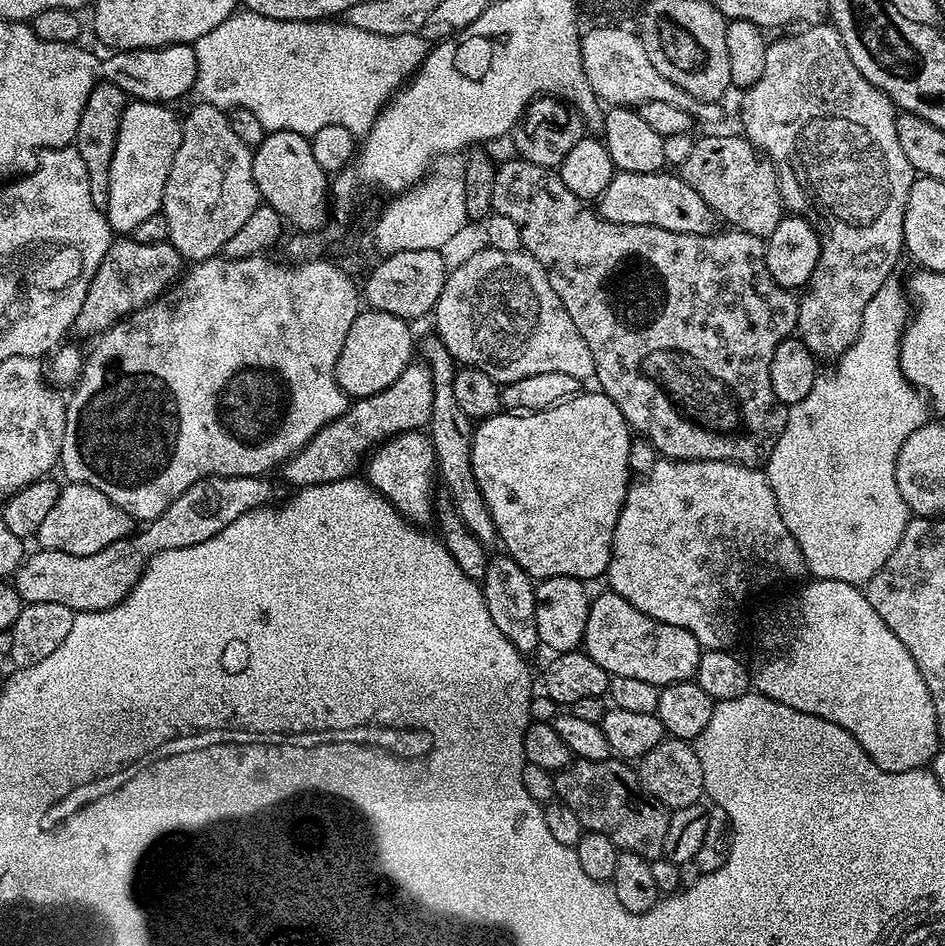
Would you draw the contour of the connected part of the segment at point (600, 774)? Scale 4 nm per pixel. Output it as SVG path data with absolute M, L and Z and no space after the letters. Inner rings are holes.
M619 758L573 759L572 772L555 773L553 790L559 803L578 814L578 822L589 832L604 834L617 848L638 854L649 862L663 857L669 809L652 799L640 785L637 769Z

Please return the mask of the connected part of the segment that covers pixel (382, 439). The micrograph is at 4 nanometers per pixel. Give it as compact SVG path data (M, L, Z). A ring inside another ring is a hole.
M413 362L398 374L398 378L386 390L373 396L361 396L355 402L349 403L348 408L338 418L328 421L312 440L307 440L292 456L288 457L282 465L284 480L293 484L293 489L308 488L311 484L325 484L335 480L346 480L353 475L356 467L365 463L366 457L375 452L382 444L388 443L394 436L402 432L415 432L428 428L428 419L434 406L434 386L430 378L430 370L422 362Z

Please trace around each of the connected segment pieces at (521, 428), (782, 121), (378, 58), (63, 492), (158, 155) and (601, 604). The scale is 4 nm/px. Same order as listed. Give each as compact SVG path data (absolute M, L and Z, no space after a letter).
M599 390L583 391L570 400L564 400L553 408L547 408L545 412L497 414L475 425L472 434L472 465L474 466L474 478L478 482L478 490L482 490L482 498L486 498L486 506L490 510L490 518L494 518L499 543L501 545L504 543L503 551L511 556L533 581L539 582L555 576L573 576L576 580L591 582L595 576L603 577L607 573L608 563L612 557L614 526L618 522L620 507L624 504L624 495L630 487L628 435L630 435L628 423L624 421L624 416L618 410L618 406L614 406L611 398Z
M823 22L815 26L804 28L797 36L784 36L781 40L773 39L766 50L766 70L762 70L762 78L754 82L754 86L743 89L740 100L740 124L743 135L760 153L768 157L769 162L776 171L776 180L780 184L780 199L783 207L791 215L802 216L810 221L818 235L820 235L820 253L818 254L818 266L814 266L814 274L808 279L798 303L800 313L798 314L799 339L812 351L812 355L821 361L835 361L844 355L846 349L854 346L858 334L862 330L862 318L866 306L870 306L870 298L878 294L878 290L893 275L896 263L900 260L900 252L905 251L904 246L904 215L906 214L906 198L910 198L910 186L918 178L918 173L910 166L910 158L902 150L896 133L896 115L898 109L890 97L882 90L878 90L862 74L858 74L858 66L850 62L850 54L846 54L846 46L838 34L838 30L831 23Z
M240 10L226 22L214 26L214 30L210 30L210 34L202 34L196 39L194 45L194 96L199 103L209 104L215 108L250 110L250 114L255 114L258 122L262 122L265 133L293 132L311 138L318 130L322 130L322 126L346 126L346 130L350 130L358 138L363 138L374 126L384 105L420 71L420 64L428 57L429 51L429 41L414 34L383 36L382 34L370 34L370 30L358 30L358 26L350 26L343 22L279 20L278 18L266 18L257 12Z
M65 483L58 494L58 500L51 507L50 514L43 519L42 526L34 537L40 548L62 550L68 554L98 554L119 540L127 540L133 535L133 517L89 484Z
M133 99L125 103L114 158L110 162L110 202L106 209L113 233L130 234L145 218L164 206L166 178L182 142L182 120L167 104Z
M604 590L597 600L595 597L591 606L582 648L608 672L609 677L639 678L657 686L677 684L695 677L702 649L694 634L634 610L630 602L611 590Z

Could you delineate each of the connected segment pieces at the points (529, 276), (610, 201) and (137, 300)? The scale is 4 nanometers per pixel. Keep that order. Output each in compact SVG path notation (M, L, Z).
M486 247L462 266L451 269L436 303L435 316L435 333L446 350L450 350L457 365L482 370L482 374L494 378L501 386L518 382L518 378L530 378L530 374L550 374L553 370L558 374L574 374L574 378L581 382L595 377L590 346L582 342L578 326L570 322L566 306L562 306L558 294L554 294L554 286L550 286L550 278L546 278L546 270L542 270L539 262L523 250L503 252Z
M661 170L650 174L617 171L598 199L598 211L603 220L619 224L649 224L671 232L689 232L707 236L713 231L714 214L706 202L686 183L683 176Z
M131 238L113 239L110 250L106 250L106 258L102 258L102 266L98 266L86 290L86 300L74 318L72 327L75 334L95 338L101 332L107 332L119 320L145 308L157 296L168 291L181 272L180 255L170 243L147 244Z

